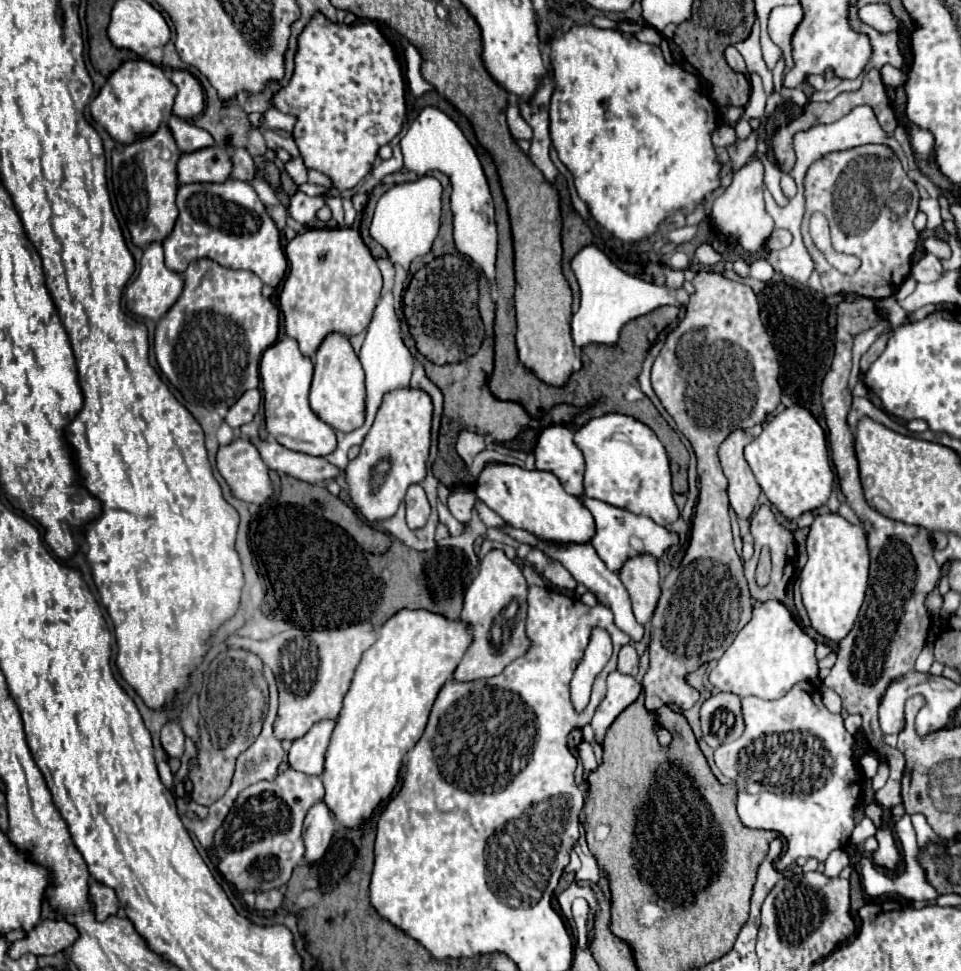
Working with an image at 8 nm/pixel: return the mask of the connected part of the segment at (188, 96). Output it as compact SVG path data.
M173 70L171 80L177 86L173 114L179 118L193 118L205 110L205 94L199 80L187 70Z

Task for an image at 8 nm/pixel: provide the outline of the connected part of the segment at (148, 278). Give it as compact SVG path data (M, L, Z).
M151 242L145 246L143 250L143 258L141 258L141 266L139 266L139 276L127 286L125 296L127 296L127 308L143 318L151 318L151 320L159 320L173 304L175 298L179 298L183 290L183 276L179 276L177 272L169 270L163 262L163 246L161 242Z

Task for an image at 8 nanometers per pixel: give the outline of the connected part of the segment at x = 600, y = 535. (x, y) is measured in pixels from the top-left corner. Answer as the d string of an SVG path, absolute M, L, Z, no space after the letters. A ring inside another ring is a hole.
M583 498L583 506L593 514L595 520L595 536L591 538L593 548L597 550L597 554L601 556L601 560L607 564L607 568L611 568L613 572L619 572L619 568L623 566L623 562L635 554L655 554L655 558L661 558L661 554L677 544L677 534L665 530L663 526L651 522L651 518L647 516L635 516L623 508L611 506L607 502L601 502L597 498Z

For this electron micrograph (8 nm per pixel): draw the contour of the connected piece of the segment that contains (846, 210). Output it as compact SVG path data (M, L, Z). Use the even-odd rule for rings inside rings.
M865 144L865 146L857 146L843 152L831 152L819 162L815 162L811 170L807 172L805 200L807 204L805 204L801 234L815 262L815 270L821 276L823 290L829 296L831 294L857 294L857 296L865 296L873 300L893 296L893 292L901 286L901 282L911 272L911 254L919 238L919 232L913 228L913 220L917 216L917 206L919 206L919 190L917 190L917 184L903 170L897 154L889 146L883 146L883 144ZM813 212L823 212L827 216L829 226L831 226L831 242L835 250L861 258L861 266L855 274L851 276L841 274L823 258L821 250L815 246L815 242L809 236L809 218Z

